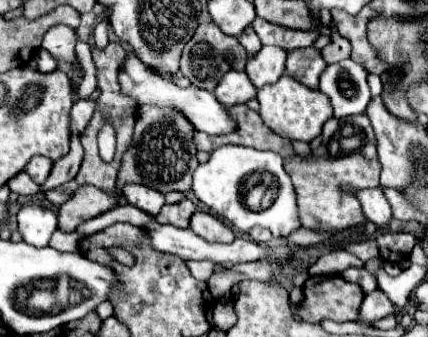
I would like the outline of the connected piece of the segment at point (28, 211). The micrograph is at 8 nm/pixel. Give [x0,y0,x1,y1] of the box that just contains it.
[17,203,57,247]

